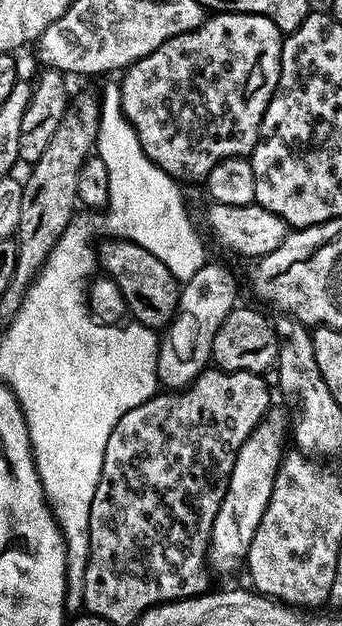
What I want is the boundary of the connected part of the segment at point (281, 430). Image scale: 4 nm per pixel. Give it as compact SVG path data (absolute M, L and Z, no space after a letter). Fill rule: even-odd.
M277 406L271 407L259 422L248 440L241 445L237 453L236 463L233 465L232 476L229 478L228 488L225 490L224 500L220 504L220 511L213 521L210 533L209 548L206 551L206 561L209 569L218 574L230 574L233 570L242 570L248 548L256 534L260 520L272 496L275 486L276 472L286 452L284 436L288 434L290 418L286 412Z

